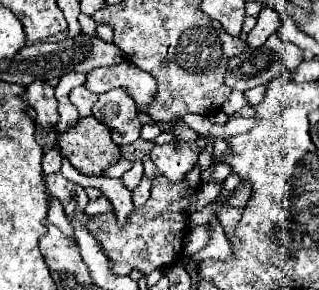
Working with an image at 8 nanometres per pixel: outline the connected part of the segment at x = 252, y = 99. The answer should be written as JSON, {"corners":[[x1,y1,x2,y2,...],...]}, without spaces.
{"corners":[[259,85,259,87,253,87,253,89,245,91,245,95,247,95,247,103,249,103,249,105,257,105,257,103,261,103,263,97,265,97,265,91,267,91,267,85]]}

